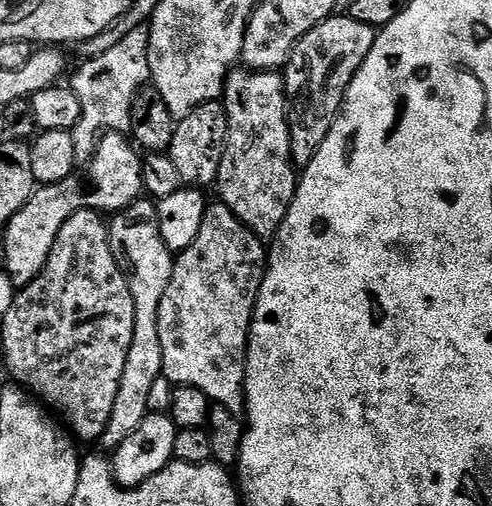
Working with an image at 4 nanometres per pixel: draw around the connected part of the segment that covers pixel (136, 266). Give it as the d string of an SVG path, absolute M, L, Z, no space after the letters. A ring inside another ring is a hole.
M152 200L132 201L126 209L112 214L108 227L111 251L128 274L131 299L135 299L135 335L131 335L131 351L127 351L127 364L123 367L119 395L115 397L115 411L111 411L107 431L99 442L100 448L116 451L123 439L127 439L127 435L131 435L131 431L135 431L135 427L139 427L139 423L143 423L143 419L149 414L147 399L151 396L151 387L154 386L155 379L163 375L163 343L159 343L159 303L163 303L163 295L167 295L175 255L163 243L163 235L159 233L157 206Z

